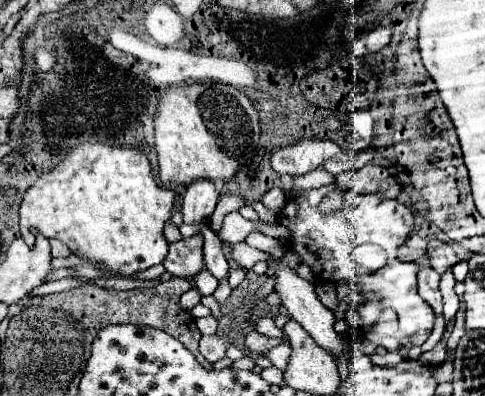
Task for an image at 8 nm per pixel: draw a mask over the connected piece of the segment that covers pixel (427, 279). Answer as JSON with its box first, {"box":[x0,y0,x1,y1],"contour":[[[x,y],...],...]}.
{"box":[417,257,443,315],"contour":[[[427,257],[417,259],[419,271],[417,271],[417,281],[419,281],[419,295],[435,309],[439,315],[443,311],[441,307],[441,293],[439,293],[439,273],[429,265]]]}

